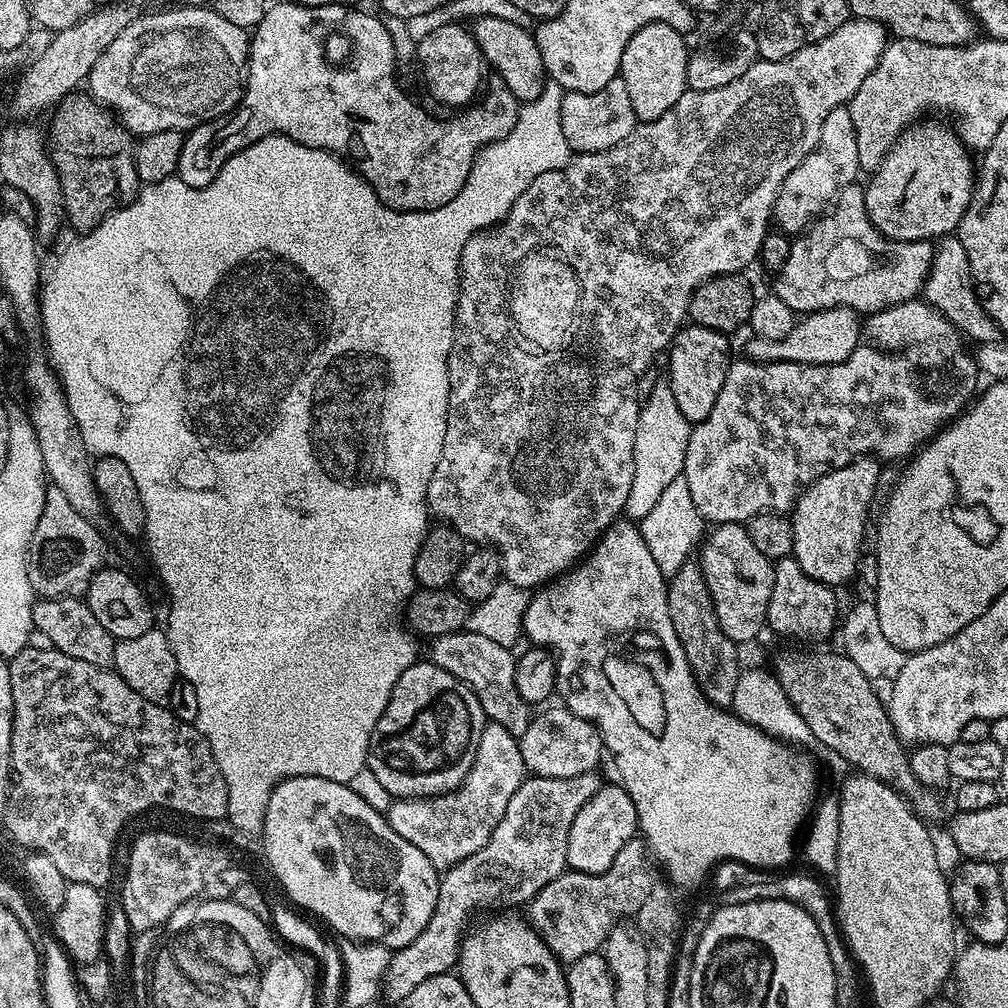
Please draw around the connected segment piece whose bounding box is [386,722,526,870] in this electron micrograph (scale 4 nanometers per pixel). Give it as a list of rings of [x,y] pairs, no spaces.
[[[485,723],[470,774],[466,774],[464,781],[445,796],[393,799],[386,813],[388,825],[394,834],[402,834],[410,846],[418,846],[438,870],[455,868],[458,862],[486,846],[525,777],[519,739],[504,731],[501,725]]]

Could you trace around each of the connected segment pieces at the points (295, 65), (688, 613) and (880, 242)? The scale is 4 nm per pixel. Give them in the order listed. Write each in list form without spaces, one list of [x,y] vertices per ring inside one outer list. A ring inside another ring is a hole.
[[[296,2],[296,4],[273,3],[269,7],[267,14],[262,18],[262,22],[250,36],[247,83],[244,85],[240,104],[232,112],[224,116],[211,130],[209,125],[200,124],[185,135],[182,158],[178,158],[178,166],[176,167],[176,175],[179,176],[180,180],[186,182],[186,186],[191,188],[210,186],[213,178],[220,172],[220,167],[234,154],[246,150],[251,144],[267,136],[289,136],[294,142],[305,144],[311,148],[321,148],[339,156],[341,160],[355,168],[359,176],[376,191],[378,198],[383,204],[390,206],[394,210],[407,213],[429,212],[438,206],[446,206],[446,202],[450,202],[450,198],[454,198],[458,194],[458,190],[462,190],[462,186],[466,186],[466,178],[470,174],[474,158],[479,154],[480,150],[488,144],[497,144],[502,138],[506,138],[506,134],[510,134],[510,130],[514,130],[522,107],[521,101],[504,100],[502,96],[486,94],[486,104],[480,104],[481,102],[473,103],[471,106],[457,111],[460,113],[453,120],[435,120],[426,109],[419,108],[400,89],[400,84],[396,81],[396,44],[392,41],[392,36],[388,33],[387,26],[383,24],[385,21],[379,15],[376,16],[371,16],[368,12],[355,12],[354,9],[347,8],[344,4],[336,4],[336,2],[329,2],[326,6],[314,6],[313,8],[306,7],[302,2]]]
[[[689,558],[667,581],[667,585],[670,622],[674,622],[674,634],[678,634],[678,642],[682,642],[686,662],[694,678],[700,683],[705,698],[716,707],[727,709],[734,698],[734,686],[740,677],[742,663],[736,657],[737,641],[726,638],[726,634],[718,626],[714,602],[710,598],[710,590],[699,563]]]
[[[859,183],[848,184],[837,192],[830,205],[831,212],[832,216],[824,214],[819,217],[818,221],[824,228],[816,227],[813,222],[792,240],[790,258],[786,258],[775,277],[775,296],[782,298],[786,306],[790,306],[797,314],[821,312],[823,308],[837,306],[852,308],[858,314],[871,314],[891,308],[894,304],[905,304],[907,300],[917,299],[921,295],[924,279],[928,277],[932,265],[933,241],[887,240],[870,222],[864,201],[864,188]]]

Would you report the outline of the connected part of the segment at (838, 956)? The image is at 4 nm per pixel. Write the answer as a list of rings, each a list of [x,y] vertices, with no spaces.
[[[788,872],[783,874],[768,874],[765,880],[756,880],[753,884],[740,884],[737,888],[732,888],[726,897],[729,904],[745,904],[746,902],[754,902],[755,900],[785,900],[794,906],[798,906],[802,910],[806,910],[806,914],[810,914],[810,918],[814,918],[814,923],[818,925],[818,930],[822,930],[822,938],[826,942],[826,950],[830,950],[830,962],[834,966],[834,974],[836,975],[836,999],[844,1002],[844,1000],[852,1000],[859,994],[860,988],[862,992],[862,984],[858,979],[858,968],[854,963],[854,957],[840,931],[838,917],[834,911],[833,901],[830,899],[830,892],[823,888],[815,875],[807,876],[804,872]]]

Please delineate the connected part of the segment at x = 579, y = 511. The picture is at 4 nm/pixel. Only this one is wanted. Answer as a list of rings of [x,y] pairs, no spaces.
[[[849,18],[834,30],[834,34],[798,50],[790,58],[757,59],[756,64],[750,66],[742,78],[734,78],[730,86],[718,86],[718,90],[705,92],[686,91],[662,118],[637,123],[630,138],[618,146],[605,152],[573,155],[563,168],[534,178],[516,199],[505,220],[487,234],[468,239],[460,259],[463,276],[456,303],[456,337],[448,359],[450,398],[446,438],[442,442],[438,466],[434,466],[434,474],[427,480],[427,505],[437,521],[455,528],[465,541],[472,543],[473,540],[476,546],[491,546],[500,558],[500,570],[507,583],[536,590],[555,580],[585,559],[600,535],[623,513],[634,482],[634,434],[638,430],[641,405],[634,395],[636,383],[649,371],[652,359],[660,351],[661,355],[680,331],[696,287],[718,276],[743,273],[744,267],[759,257],[782,182],[814,150],[826,114],[845,107],[858,86],[866,82],[866,74],[878,66],[878,58],[889,40],[889,33],[878,22]]]

